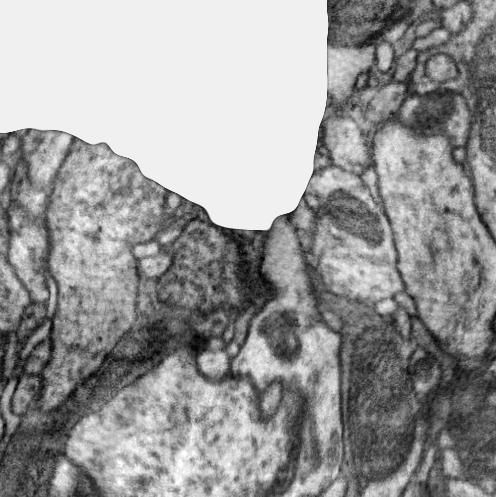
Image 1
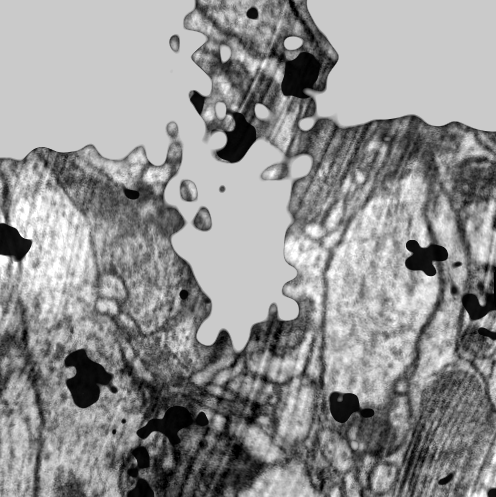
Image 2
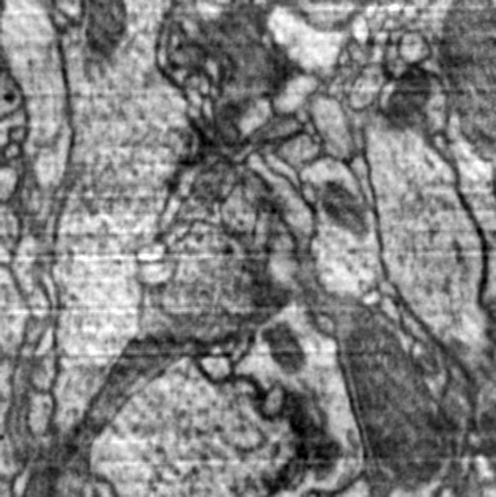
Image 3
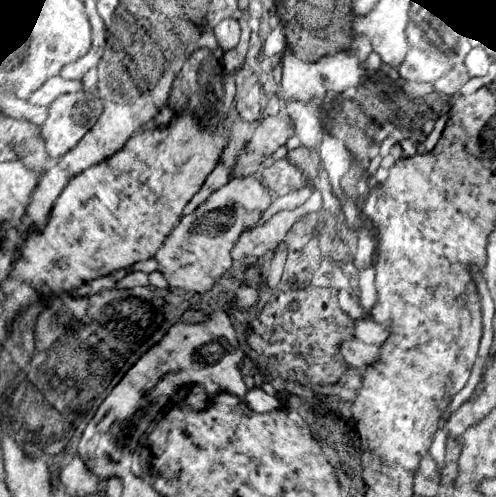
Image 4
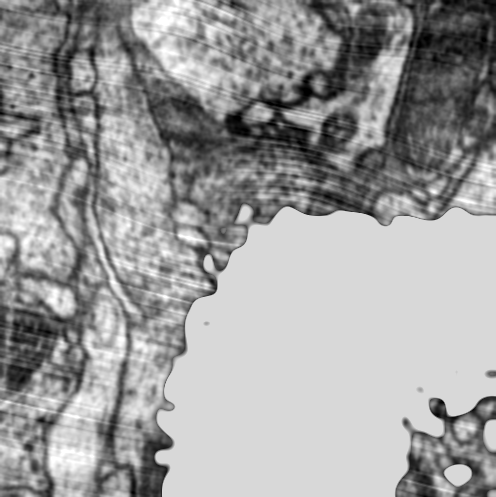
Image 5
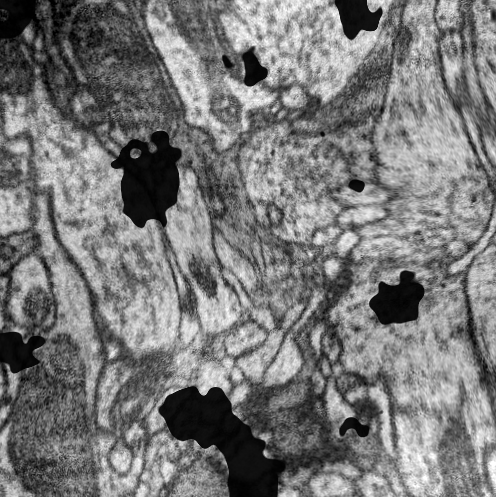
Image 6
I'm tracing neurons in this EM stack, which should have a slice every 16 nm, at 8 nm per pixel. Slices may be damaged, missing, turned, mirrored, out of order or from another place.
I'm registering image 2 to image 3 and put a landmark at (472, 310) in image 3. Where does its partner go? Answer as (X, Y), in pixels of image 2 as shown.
(417, 206)

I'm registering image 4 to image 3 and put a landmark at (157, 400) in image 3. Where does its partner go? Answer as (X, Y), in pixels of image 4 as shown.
(305, 459)

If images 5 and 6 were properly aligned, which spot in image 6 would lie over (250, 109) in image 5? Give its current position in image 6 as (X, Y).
(301, 94)

